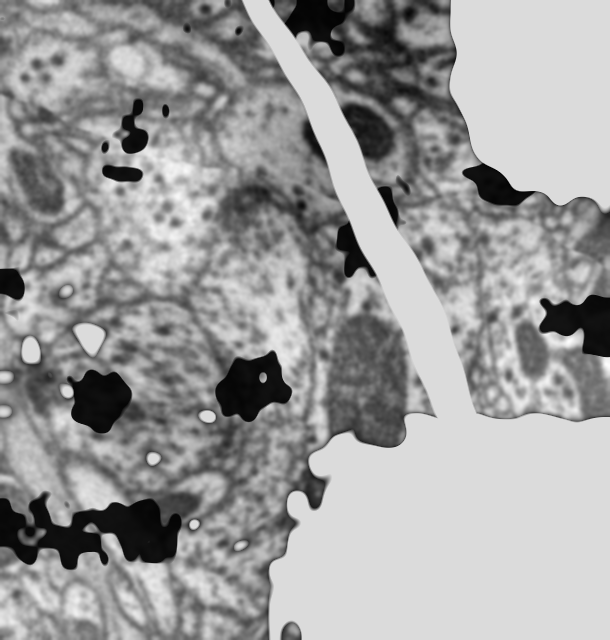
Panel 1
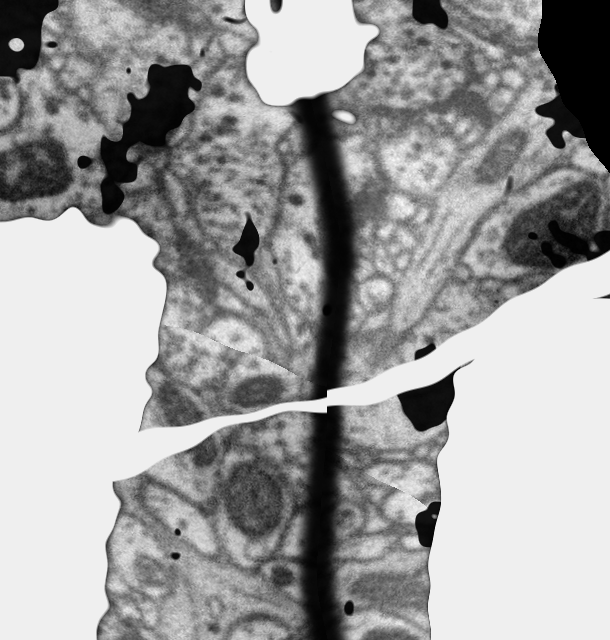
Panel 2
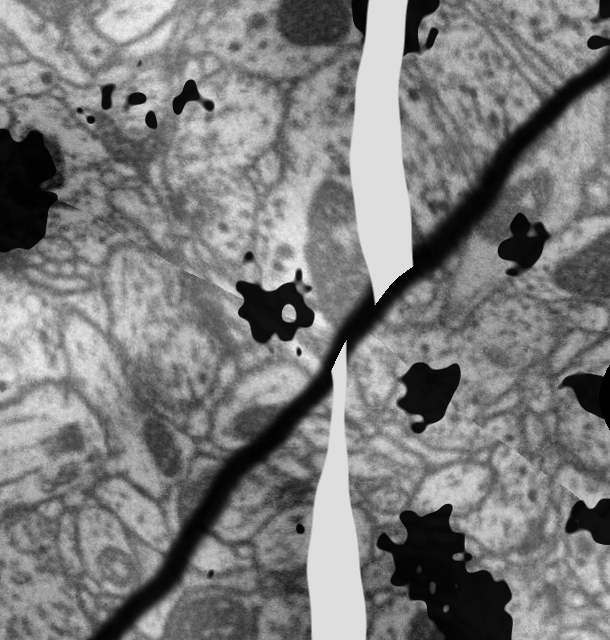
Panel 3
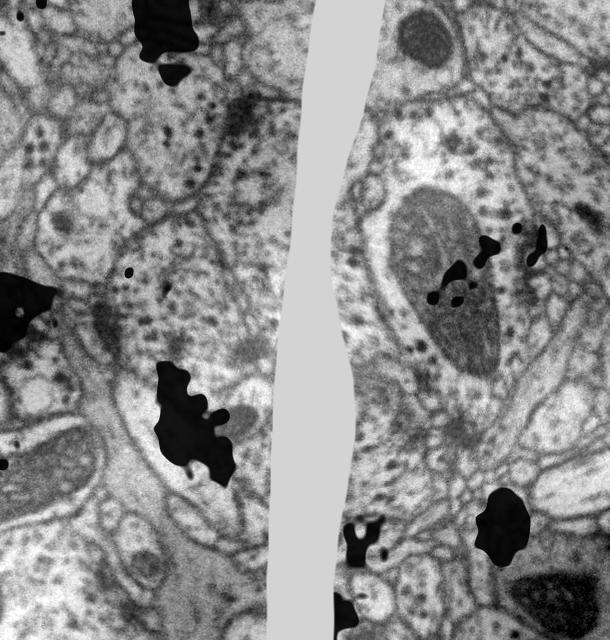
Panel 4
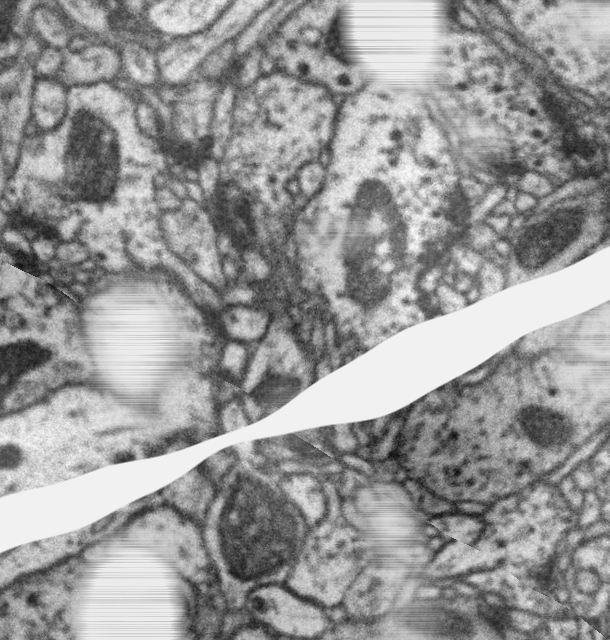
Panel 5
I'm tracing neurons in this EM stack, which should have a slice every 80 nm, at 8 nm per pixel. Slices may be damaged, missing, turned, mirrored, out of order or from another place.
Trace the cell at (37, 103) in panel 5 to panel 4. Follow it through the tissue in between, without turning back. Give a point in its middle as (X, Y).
(71, 167)

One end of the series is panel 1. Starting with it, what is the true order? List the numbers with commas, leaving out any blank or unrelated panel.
1, 4, 2, 3, 5

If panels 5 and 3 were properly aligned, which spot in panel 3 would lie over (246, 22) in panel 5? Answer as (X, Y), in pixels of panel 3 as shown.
(188, 20)

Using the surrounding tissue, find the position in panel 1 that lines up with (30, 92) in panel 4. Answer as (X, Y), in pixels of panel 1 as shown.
(2, 169)

